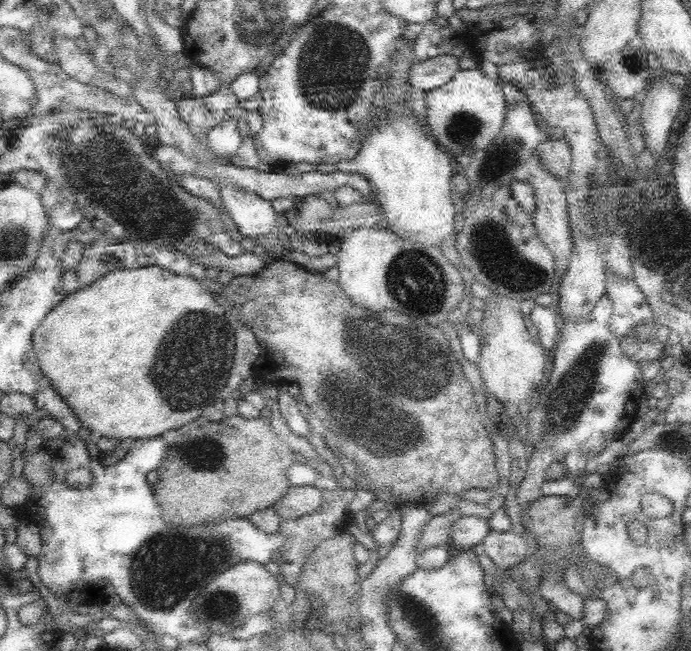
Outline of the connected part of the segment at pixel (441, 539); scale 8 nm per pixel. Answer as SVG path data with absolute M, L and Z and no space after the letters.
M459 510L455 514L458 515L446 515L446 513L435 515L422 526L422 530L418 534L418 542L416 542L418 552L434 548L435 546L450 545L450 526L462 515Z

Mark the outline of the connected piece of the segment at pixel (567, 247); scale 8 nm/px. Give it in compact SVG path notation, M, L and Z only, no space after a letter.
M534 153L529 159L526 159L512 174L512 180L520 180L532 185L534 189L534 197L536 197L536 208L532 218L534 221L534 229L536 234L544 241L544 244L550 249L555 259L555 278L556 284L559 284L562 274L568 268L570 256L573 248L573 238L569 229L569 216L566 193L564 192L564 183L562 179L554 176L548 169L542 167L538 153Z

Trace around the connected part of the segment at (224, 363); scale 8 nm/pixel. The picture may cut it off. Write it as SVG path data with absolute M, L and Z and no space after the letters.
M142 266L142 268L113 270L87 286L82 286L76 292L66 294L66 298L59 302L46 314L42 324L33 333L33 351L38 360L39 368L54 387L58 395L70 406L70 409L82 422L82 426L89 428L95 437L104 438L154 438L162 436L170 430L177 431L189 423L194 423L198 416L203 417L214 402L227 393L227 381L230 366L233 366L234 332L230 328L228 318L224 316L224 306L216 304L218 294L214 288L204 286L202 281L190 276L174 274L160 266Z

